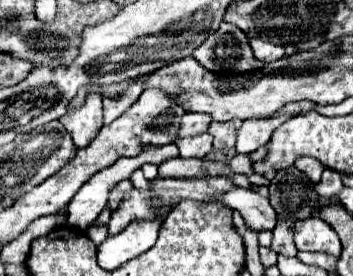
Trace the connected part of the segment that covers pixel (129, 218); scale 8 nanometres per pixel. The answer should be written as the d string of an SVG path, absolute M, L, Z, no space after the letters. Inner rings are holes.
M132 190L122 200L122 206L116 212L112 212L112 218L108 222L108 234L120 234L134 220L148 220L148 216L158 218L160 214L162 210L150 210L150 206L146 206L146 198L142 198L142 194L138 194L136 190Z

